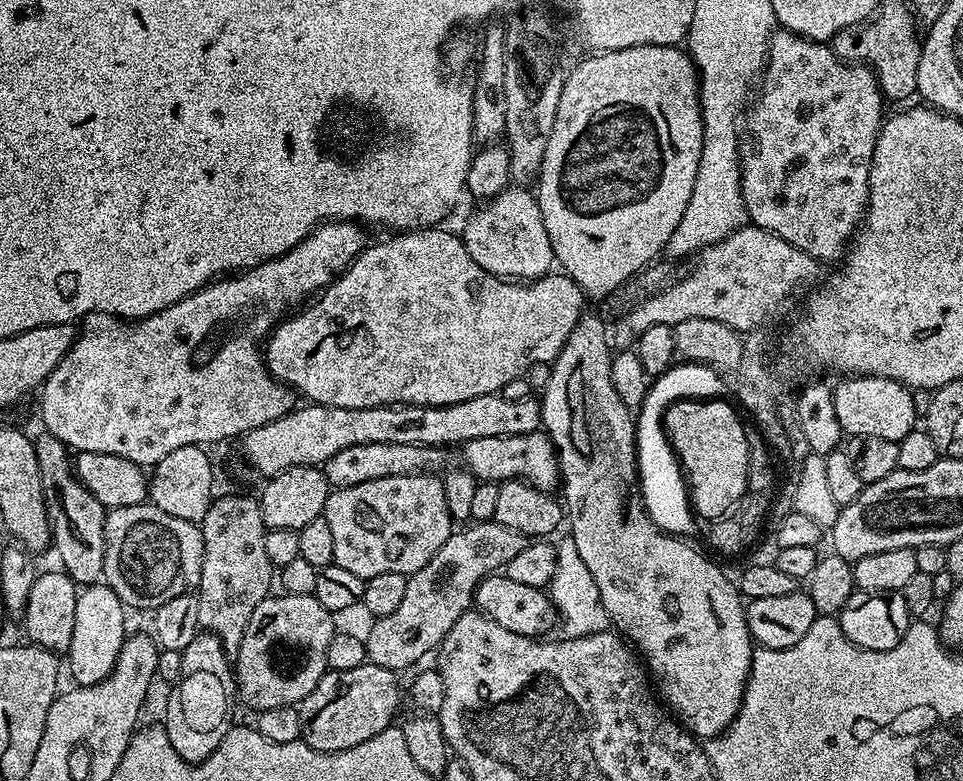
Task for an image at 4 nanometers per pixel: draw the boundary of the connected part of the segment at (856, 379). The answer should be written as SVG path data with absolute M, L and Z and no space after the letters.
M849 375L832 388L838 422L845 437L890 438L899 442L906 434L917 431L918 408L913 389L885 376Z

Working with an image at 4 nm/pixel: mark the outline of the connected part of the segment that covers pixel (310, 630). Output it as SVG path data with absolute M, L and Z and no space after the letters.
M287 594L269 595L268 599L250 614L250 622L246 626L246 634L242 634L242 646L234 658L234 684L240 687L240 696L252 707L261 712L274 706L299 705L318 686L325 672L329 671L326 662L326 650L330 650L330 638L338 630L333 613L316 600L315 595L289 596Z

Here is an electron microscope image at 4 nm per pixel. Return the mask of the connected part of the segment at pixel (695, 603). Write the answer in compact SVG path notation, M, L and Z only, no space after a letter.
M566 472L562 500L570 524L572 520L570 538L598 586L611 627L638 649L663 703L673 708L675 719L683 727L704 742L723 736L740 713L754 651L744 617L746 604L737 585L724 577L714 561L695 552L687 539L658 527L638 499L636 504L568 504L572 500L572 472Z

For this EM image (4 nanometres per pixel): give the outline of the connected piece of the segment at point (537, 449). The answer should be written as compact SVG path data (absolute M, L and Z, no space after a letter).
M541 430L530 434L514 434L498 438L474 438L463 445L466 467L477 481L503 482L525 480L535 488L552 490L561 483L560 457L548 433Z

